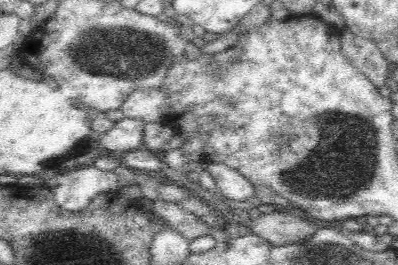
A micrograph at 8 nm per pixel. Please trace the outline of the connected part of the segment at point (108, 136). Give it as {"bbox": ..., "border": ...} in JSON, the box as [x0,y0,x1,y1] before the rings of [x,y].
{"bbox":[98,118,146,154],"border":[[[124,118],[98,137],[100,147],[106,147],[106,152],[121,154],[136,149],[141,145],[143,129],[146,121],[142,119]]]}

